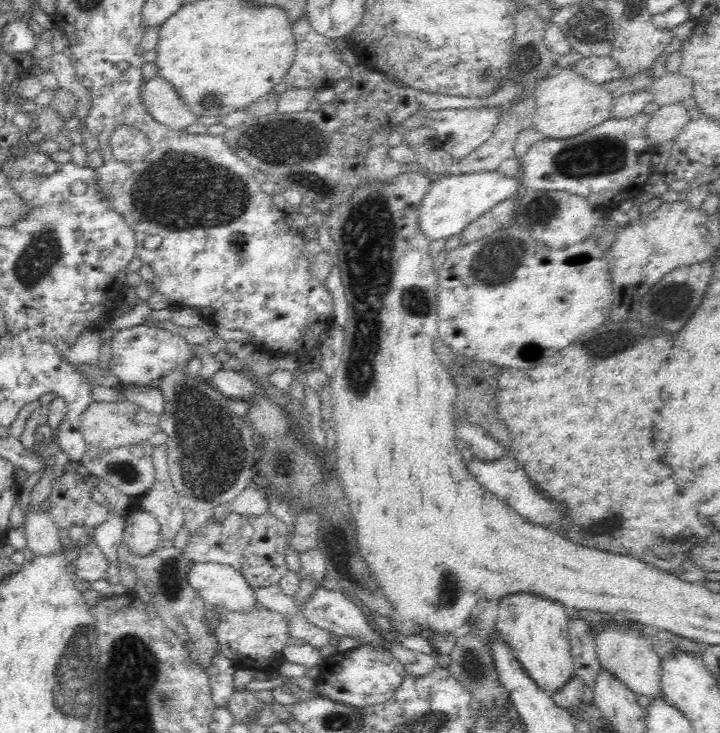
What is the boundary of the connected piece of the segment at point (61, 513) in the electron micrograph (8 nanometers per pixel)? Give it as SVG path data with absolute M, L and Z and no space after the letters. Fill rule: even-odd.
M80 462L77 465L67 466L62 476L53 481L48 496L51 502L49 513L52 515L52 521L59 529L67 528L68 530L73 525L96 528L106 520L108 509L92 500L92 491L96 489L98 481L100 479L92 476L84 465L80 465Z

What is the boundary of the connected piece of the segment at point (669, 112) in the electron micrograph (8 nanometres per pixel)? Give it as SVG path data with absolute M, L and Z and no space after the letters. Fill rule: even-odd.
M682 102L665 104L655 110L644 131L648 141L658 146L675 139L682 128L691 122L688 111Z

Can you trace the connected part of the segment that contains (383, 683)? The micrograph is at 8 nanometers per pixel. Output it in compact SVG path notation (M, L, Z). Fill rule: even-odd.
M360 645L344 652L338 651L324 657L318 669L320 674L316 678L316 695L357 709L390 700L407 676L403 664L380 645Z

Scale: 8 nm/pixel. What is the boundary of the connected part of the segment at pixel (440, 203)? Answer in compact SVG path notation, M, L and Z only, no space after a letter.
M496 169L470 174L454 172L441 176L440 179L433 178L418 209L418 219L420 219L418 225L430 242L440 238L448 239L455 234L460 235L470 222L514 196L519 189L519 182L519 177L502 175Z

